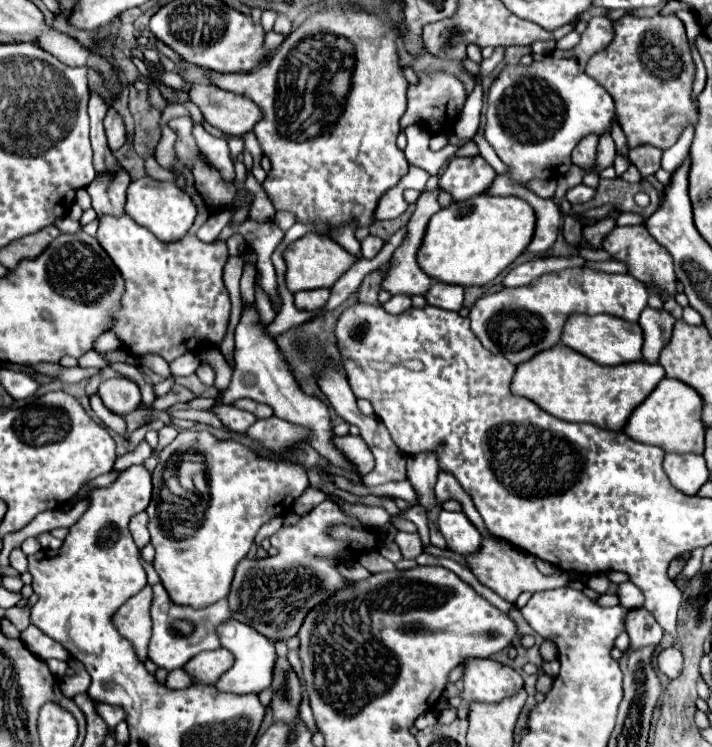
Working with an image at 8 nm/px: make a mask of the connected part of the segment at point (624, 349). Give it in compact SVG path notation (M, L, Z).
M574 314L568 318L564 332L562 332L562 342L592 358L598 364L606 364L606 366L618 366L624 362L638 362L644 360L644 356L640 356L640 348L644 342L644 334L640 332L640 324L628 324L626 320L608 316L608 314L596 314L596 316L586 316L586 314Z

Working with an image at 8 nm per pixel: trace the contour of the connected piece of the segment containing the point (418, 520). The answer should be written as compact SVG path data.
M416 504L410 509L402 511L397 517L410 520L416 524L417 532L420 535L423 548L430 544L430 534L426 510Z

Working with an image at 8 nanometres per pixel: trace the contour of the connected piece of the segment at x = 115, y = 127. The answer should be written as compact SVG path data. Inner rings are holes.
M110 108L106 118L104 118L104 128L106 128L106 136L108 136L108 144L110 150L116 152L124 142L126 142L126 126L124 126L124 118Z

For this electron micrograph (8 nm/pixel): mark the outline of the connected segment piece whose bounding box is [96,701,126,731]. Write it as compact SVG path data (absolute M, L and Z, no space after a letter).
M96 701L96 710L98 714L104 719L111 731L115 730L115 727L121 721L124 721L126 713L123 708L119 706L112 706L105 703Z

